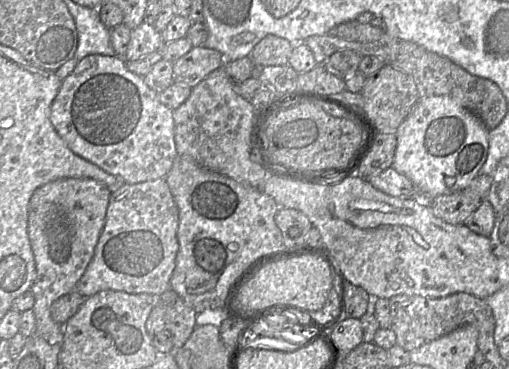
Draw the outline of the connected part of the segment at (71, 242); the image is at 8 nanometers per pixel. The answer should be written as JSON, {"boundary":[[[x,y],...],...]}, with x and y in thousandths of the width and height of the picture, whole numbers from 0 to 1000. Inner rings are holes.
{"boundary":[[[126,482],[71,512],[55,572],[55,640],[71,718],[71,751],[59,780],[69,821],[69,908],[100,935],[124,930],[124,881],[104,867],[100,829],[108,813],[145,786],[183,699],[206,607],[218,515],[179,482]]]}

